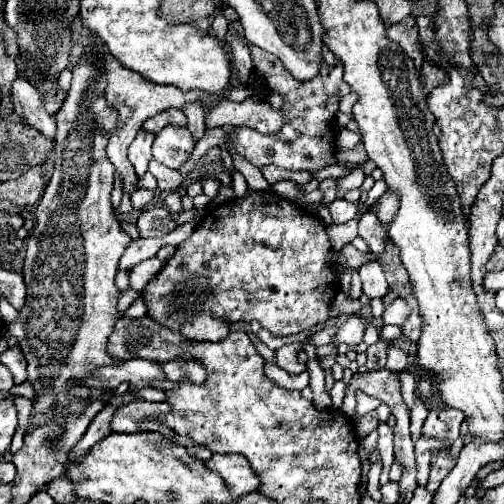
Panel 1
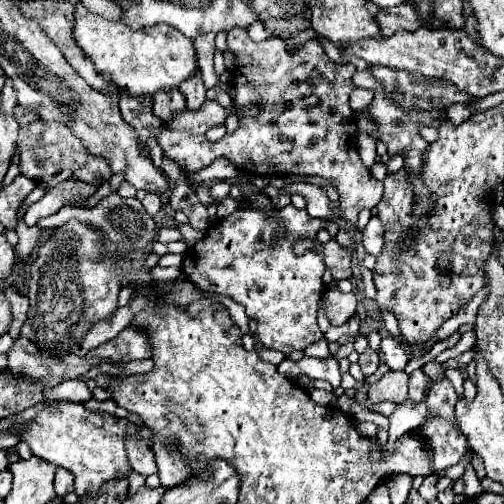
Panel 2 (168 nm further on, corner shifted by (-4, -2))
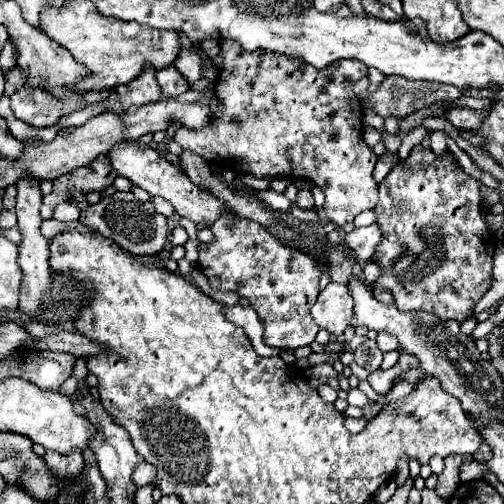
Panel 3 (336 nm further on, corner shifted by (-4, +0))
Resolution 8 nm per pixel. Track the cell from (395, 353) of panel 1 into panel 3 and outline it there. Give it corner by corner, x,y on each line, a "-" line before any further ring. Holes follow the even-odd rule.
378,333
376,343
378,343
378,347
380,347
382,353
398,349
398,341
396,341
396,337
392,337
392,335
388,335
388,333

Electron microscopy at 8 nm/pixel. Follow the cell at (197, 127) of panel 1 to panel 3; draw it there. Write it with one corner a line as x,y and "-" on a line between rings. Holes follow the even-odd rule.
180,33
180,57
176,59
174,67
180,71
180,75
188,81
188,85
192,87
196,81
202,79
202,59
198,55
198,51
194,49
192,41
188,41
188,37
184,37

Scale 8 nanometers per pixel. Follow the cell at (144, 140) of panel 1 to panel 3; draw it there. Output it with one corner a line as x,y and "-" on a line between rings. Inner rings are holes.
148,67
148,69
144,69
144,73
140,77
130,81
128,85
118,85
116,87
116,93
120,95
120,101
122,101
124,109
150,105
150,103
160,101
160,87
156,83
154,73
156,71
152,71
152,67

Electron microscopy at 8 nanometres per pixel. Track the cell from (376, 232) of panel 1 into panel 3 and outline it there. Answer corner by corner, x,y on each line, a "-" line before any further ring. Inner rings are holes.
372,223
370,227
354,229
352,233
346,235
348,247
356,253
357,259
363,262
372,259
380,241
382,241
382,233
376,223

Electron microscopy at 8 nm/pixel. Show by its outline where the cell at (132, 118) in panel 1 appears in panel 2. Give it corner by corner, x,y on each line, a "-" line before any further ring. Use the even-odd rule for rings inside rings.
20,1
20,11
34,19
42,31
50,37
50,41
64,53
68,63
76,69
80,77
86,79
88,85
100,91
118,91
108,79
96,73
90,59
84,59
84,53
76,47
72,39
74,27
74,5
72,3
50,3
50,1

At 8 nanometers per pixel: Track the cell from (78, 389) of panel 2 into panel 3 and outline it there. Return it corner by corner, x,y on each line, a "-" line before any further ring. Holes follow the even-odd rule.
142,461
142,463
136,465
132,479
134,479
134,484
138,487
150,485
150,483
156,481
156,467
154,467
152,463
144,463
144,461

